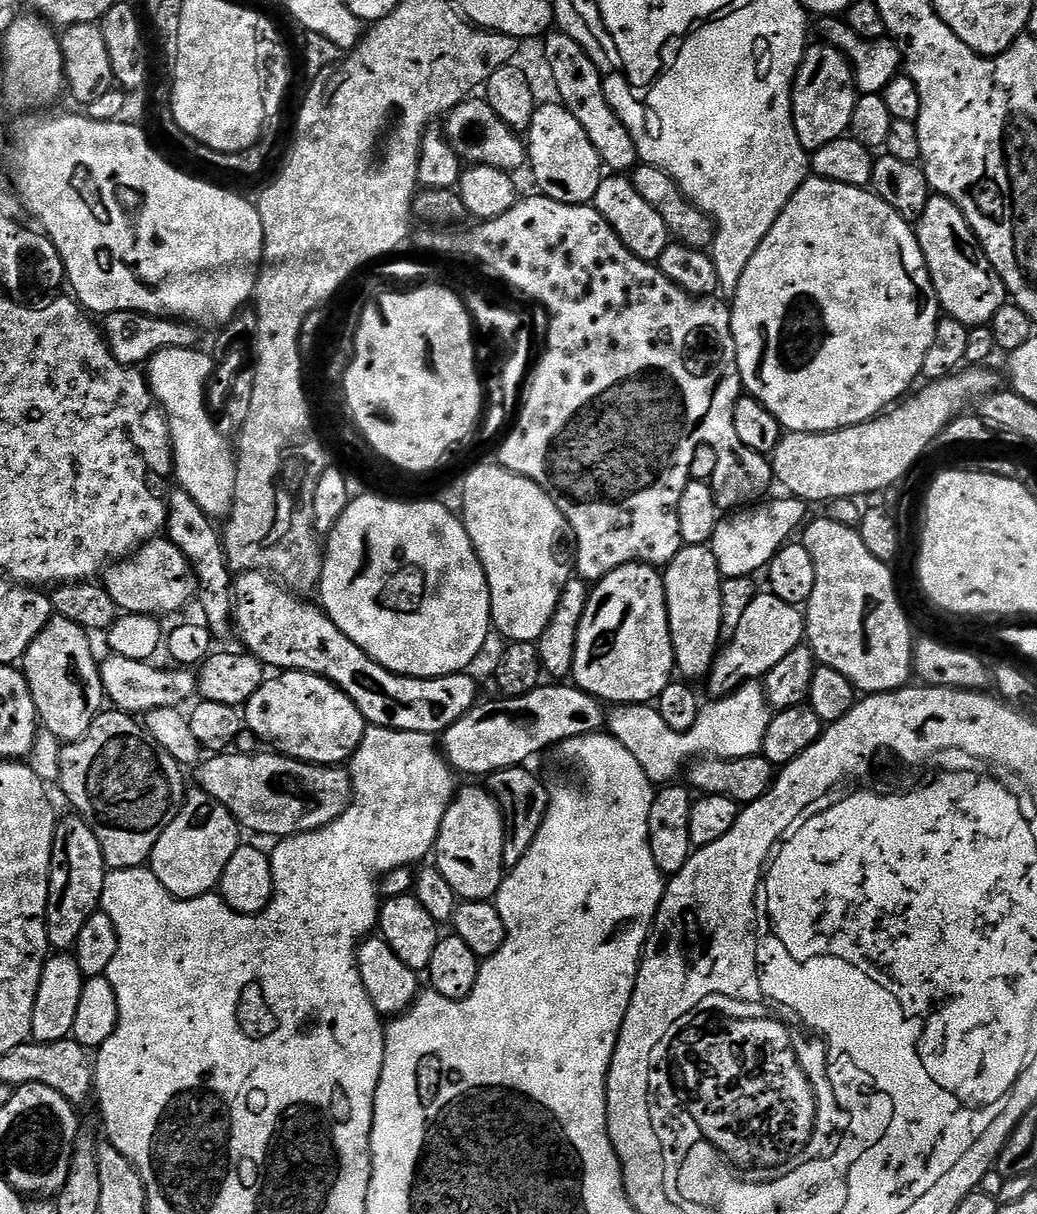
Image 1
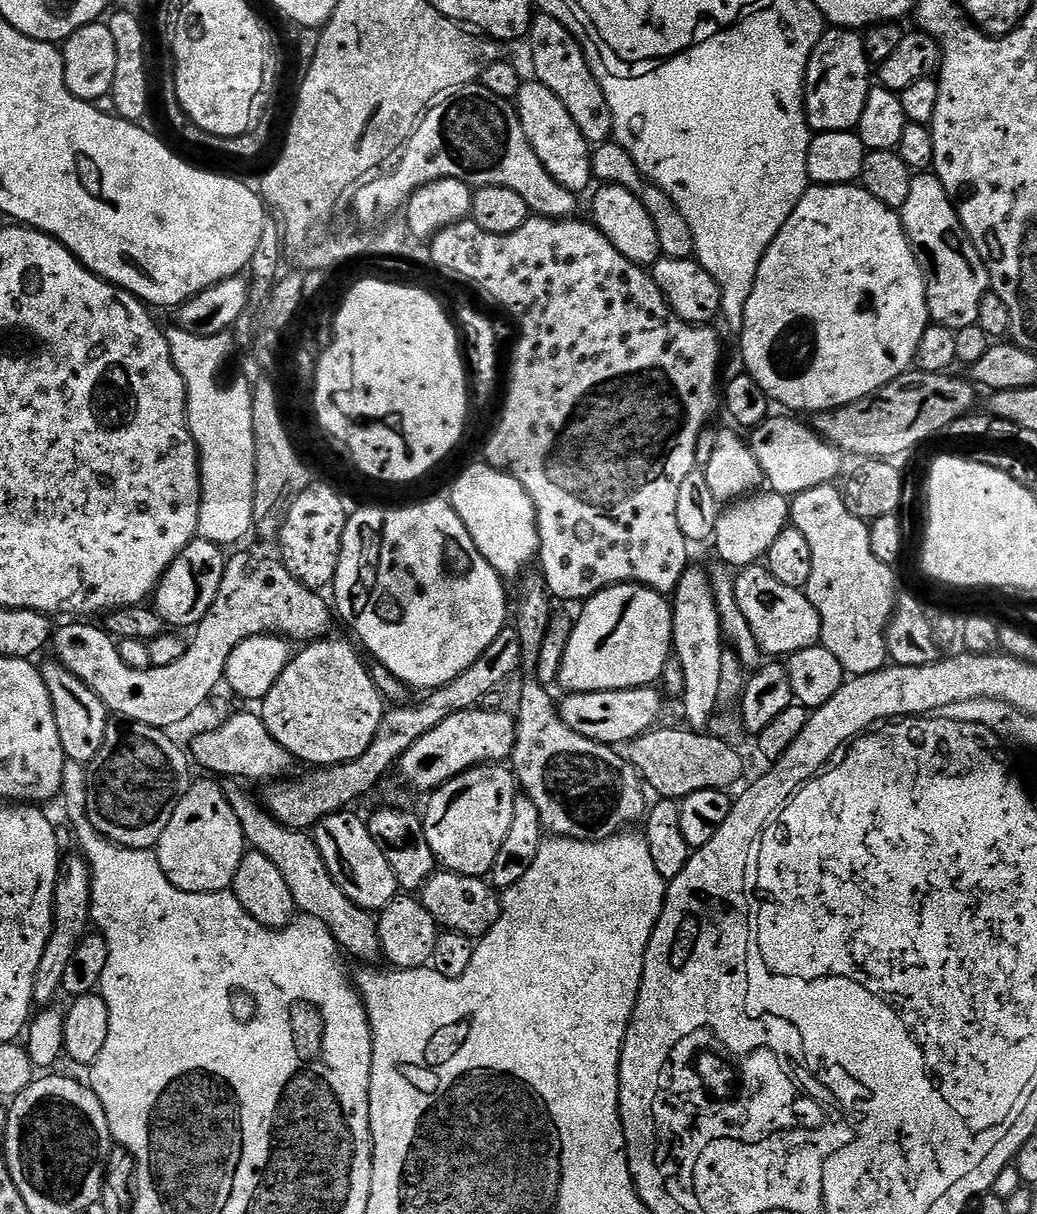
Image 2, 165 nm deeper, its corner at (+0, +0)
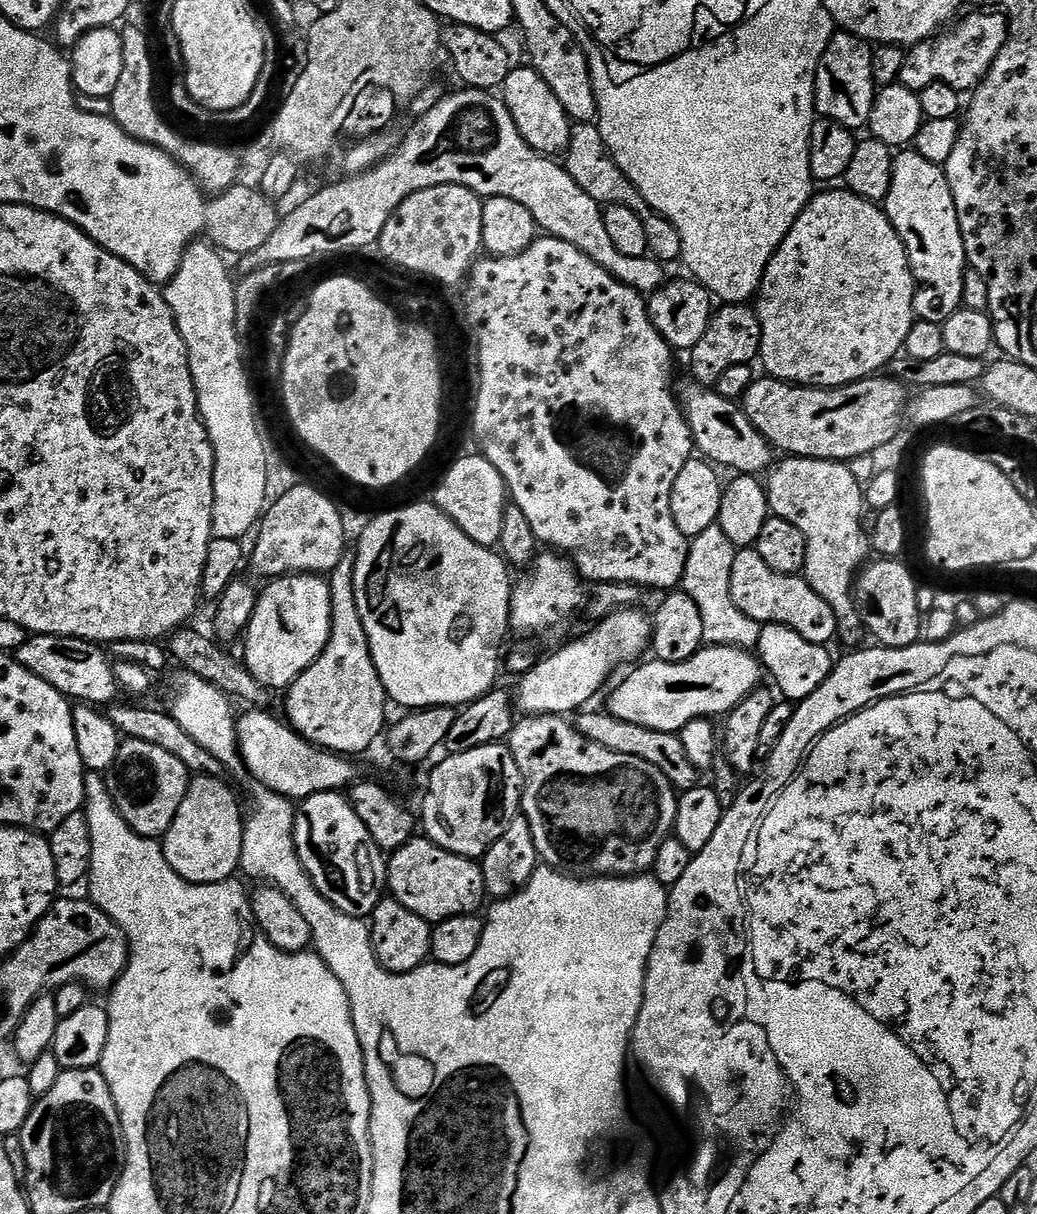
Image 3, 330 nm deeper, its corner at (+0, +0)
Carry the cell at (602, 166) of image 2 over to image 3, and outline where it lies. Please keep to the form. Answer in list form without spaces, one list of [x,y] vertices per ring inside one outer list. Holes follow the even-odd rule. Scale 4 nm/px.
[[[573,123],[568,148],[562,153],[562,163],[570,178],[574,178],[574,182],[578,182],[578,186],[582,186],[582,190],[586,190],[586,194],[590,194],[590,198],[597,200],[601,206],[610,204],[626,206],[626,210],[634,210],[634,214],[642,218],[642,226],[646,226],[648,256],[651,259],[658,260],[665,266],[671,266],[680,260],[682,238],[678,238],[678,230],[674,230],[674,226],[669,220],[662,218],[662,214],[655,212],[646,202],[646,198],[638,194],[634,182],[630,182],[630,178],[626,178],[622,170],[618,170],[611,156],[606,154],[602,134],[595,123]]]

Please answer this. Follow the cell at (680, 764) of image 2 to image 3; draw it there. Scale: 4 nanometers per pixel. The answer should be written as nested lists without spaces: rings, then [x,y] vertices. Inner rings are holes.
[[[592,710],[581,711],[575,717],[574,727],[577,732],[590,738],[590,742],[598,742],[598,746],[606,746],[606,750],[614,750],[630,758],[642,758],[642,762],[650,762],[650,766],[662,770],[662,774],[666,774],[666,778],[670,778],[670,782],[678,790],[694,788],[701,783],[701,773],[694,766],[694,762],[686,758],[686,750],[682,750],[682,742],[677,733],[650,730],[646,726],[634,726],[634,722],[622,722],[607,710],[588,711]]]

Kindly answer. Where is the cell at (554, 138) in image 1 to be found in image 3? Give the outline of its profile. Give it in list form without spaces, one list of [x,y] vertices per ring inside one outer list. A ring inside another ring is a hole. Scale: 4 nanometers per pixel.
[[[516,66],[508,72],[506,82],[500,90],[504,104],[532,149],[549,158],[561,155],[568,148],[573,123],[550,86],[542,81],[541,76],[531,66],[523,67]]]

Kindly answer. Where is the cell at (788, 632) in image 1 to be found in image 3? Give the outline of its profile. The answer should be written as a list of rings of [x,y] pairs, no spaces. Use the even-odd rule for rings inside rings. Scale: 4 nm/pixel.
[[[755,547],[737,551],[733,573],[730,575],[730,594],[735,606],[762,626],[790,626],[790,630],[798,630],[806,642],[825,646],[831,645],[832,639],[837,639],[836,615],[834,610],[830,610],[830,602],[826,602],[826,598],[818,598],[803,575],[787,576],[770,570],[770,566],[762,562],[762,554],[758,554]]]

